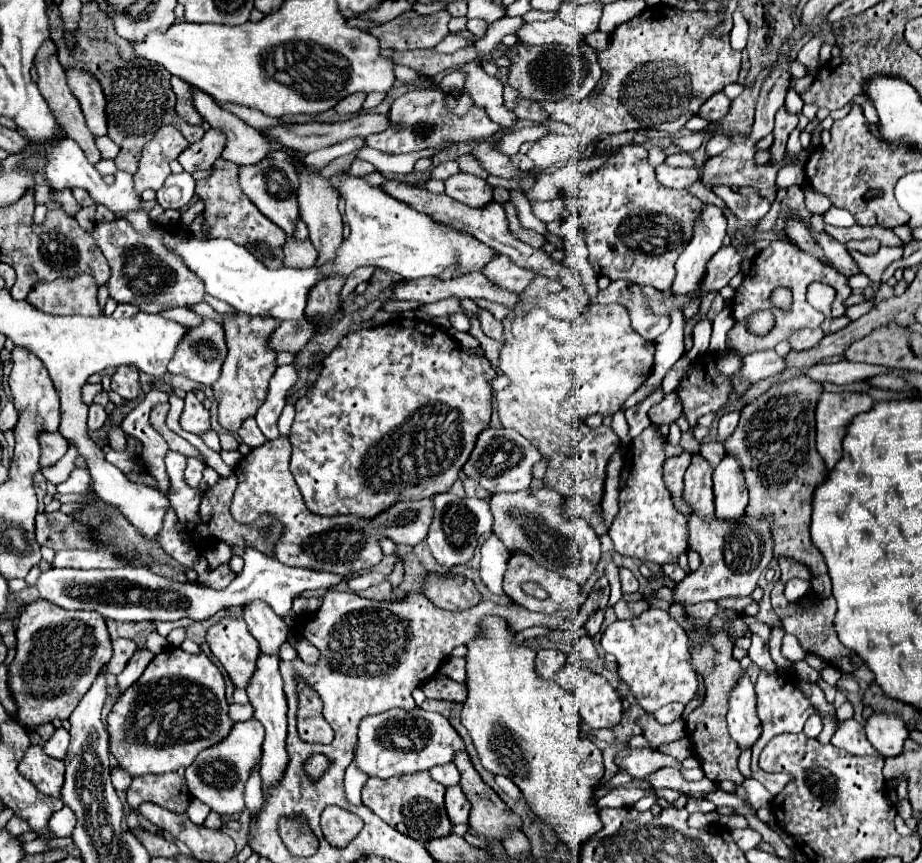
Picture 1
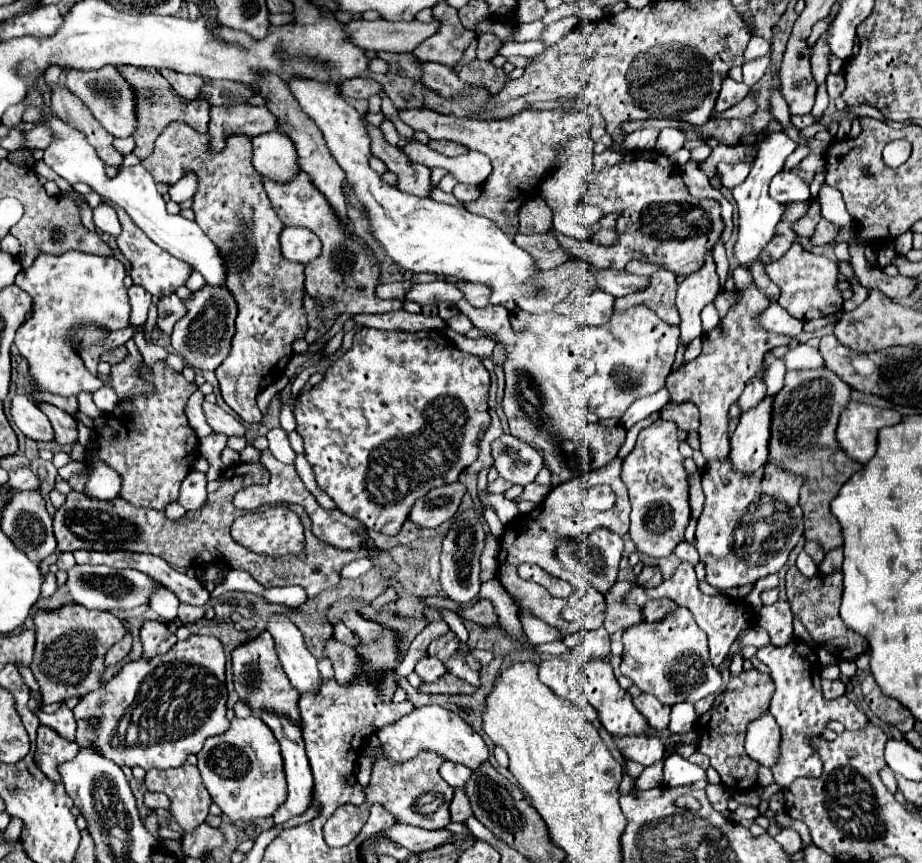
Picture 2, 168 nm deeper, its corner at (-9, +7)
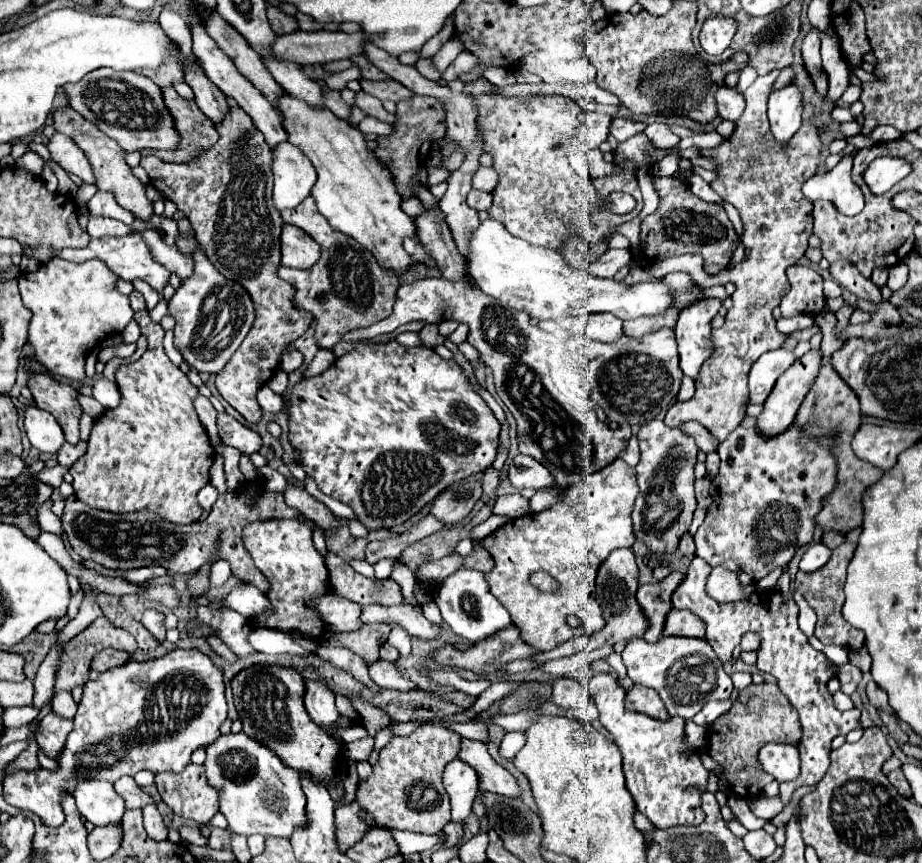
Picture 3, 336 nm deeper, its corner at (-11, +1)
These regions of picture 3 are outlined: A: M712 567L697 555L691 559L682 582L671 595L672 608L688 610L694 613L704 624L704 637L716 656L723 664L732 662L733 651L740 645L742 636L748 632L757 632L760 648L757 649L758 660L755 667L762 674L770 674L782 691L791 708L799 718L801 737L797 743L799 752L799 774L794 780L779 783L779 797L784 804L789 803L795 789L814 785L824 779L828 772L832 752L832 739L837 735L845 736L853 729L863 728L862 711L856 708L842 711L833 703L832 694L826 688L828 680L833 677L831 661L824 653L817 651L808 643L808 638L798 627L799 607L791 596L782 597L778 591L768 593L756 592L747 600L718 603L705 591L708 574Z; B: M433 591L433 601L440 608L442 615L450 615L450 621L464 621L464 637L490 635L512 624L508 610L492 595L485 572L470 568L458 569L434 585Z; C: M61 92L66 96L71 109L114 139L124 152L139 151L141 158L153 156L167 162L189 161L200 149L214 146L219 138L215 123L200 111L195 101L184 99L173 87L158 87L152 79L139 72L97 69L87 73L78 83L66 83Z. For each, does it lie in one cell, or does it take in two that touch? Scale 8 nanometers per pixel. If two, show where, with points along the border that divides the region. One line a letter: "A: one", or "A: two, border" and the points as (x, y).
A: one
B: one
C: two, border (161, 88), (162, 101), (170, 115), (178, 142), (169, 149), (145, 147), (138, 150)

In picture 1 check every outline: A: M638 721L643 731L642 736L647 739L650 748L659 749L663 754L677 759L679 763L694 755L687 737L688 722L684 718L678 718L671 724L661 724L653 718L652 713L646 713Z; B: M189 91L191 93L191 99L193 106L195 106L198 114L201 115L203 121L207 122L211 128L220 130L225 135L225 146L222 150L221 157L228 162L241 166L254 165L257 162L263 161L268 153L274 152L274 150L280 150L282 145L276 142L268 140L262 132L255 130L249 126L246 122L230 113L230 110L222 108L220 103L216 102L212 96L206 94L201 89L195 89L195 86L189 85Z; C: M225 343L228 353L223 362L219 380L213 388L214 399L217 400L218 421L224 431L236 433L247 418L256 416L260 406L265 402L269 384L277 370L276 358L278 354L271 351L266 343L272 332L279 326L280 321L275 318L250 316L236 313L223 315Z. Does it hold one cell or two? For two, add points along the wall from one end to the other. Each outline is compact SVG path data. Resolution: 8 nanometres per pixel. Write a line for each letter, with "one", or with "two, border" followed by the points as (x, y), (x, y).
A: two, border (686, 736), (684, 735), (672, 742), (663, 743), (659, 748)
B: one
C: one

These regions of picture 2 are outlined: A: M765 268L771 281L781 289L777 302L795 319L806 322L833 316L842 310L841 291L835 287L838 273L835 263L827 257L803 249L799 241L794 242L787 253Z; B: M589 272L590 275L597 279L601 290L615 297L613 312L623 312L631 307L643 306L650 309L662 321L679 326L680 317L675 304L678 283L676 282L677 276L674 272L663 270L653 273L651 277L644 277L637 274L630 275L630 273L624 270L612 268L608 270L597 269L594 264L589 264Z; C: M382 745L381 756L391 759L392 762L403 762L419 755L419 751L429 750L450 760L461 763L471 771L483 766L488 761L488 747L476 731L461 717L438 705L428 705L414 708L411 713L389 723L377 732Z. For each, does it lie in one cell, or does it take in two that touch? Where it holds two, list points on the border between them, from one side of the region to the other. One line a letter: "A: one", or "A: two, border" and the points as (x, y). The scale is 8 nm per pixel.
A: one
B: two, border (650, 277), (650, 282), (646, 288), (615, 298)
C: one

